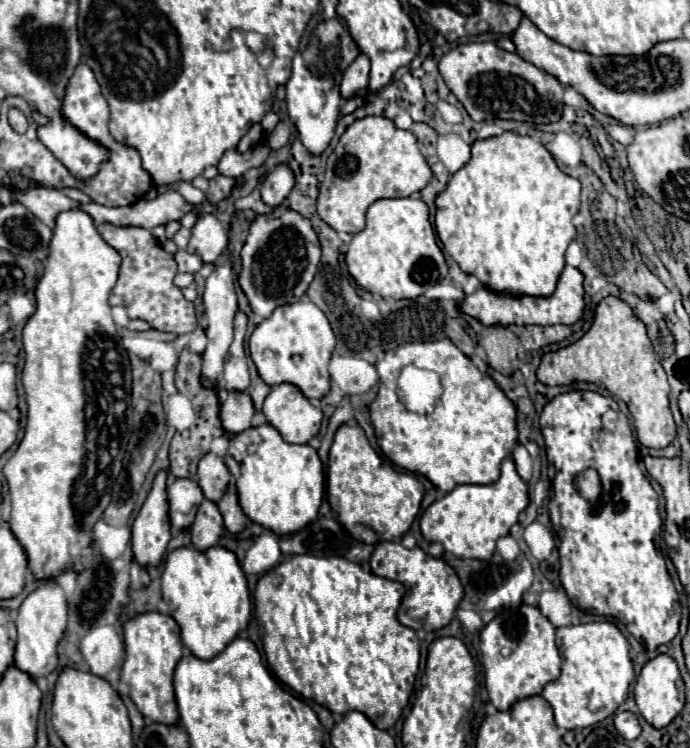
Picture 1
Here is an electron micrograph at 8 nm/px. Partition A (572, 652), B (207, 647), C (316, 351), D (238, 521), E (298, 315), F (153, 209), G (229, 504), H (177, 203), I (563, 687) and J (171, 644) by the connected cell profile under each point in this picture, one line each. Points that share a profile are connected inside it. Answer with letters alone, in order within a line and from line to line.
A I
B
C E
D G
F H
J

